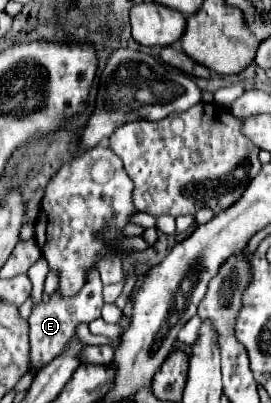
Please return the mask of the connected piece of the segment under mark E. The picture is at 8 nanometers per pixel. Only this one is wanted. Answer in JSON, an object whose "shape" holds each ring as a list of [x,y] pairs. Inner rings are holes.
{"shape":[[[91,272],[87,284],[83,286],[83,290],[73,296],[73,298],[61,298],[57,292],[51,294],[51,300],[45,304],[37,304],[33,306],[33,312],[29,316],[29,371],[34,369],[40,370],[46,366],[53,358],[58,356],[67,344],[69,338],[75,336],[75,324],[79,322],[91,322],[95,318],[101,316],[101,306],[103,306],[103,298],[101,298],[101,280],[99,280],[99,272]]]}

